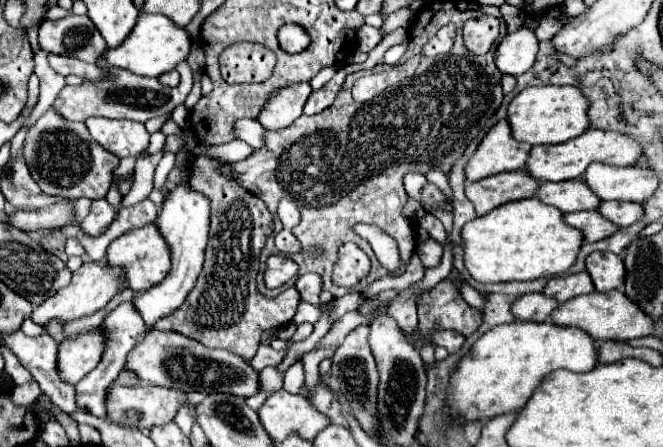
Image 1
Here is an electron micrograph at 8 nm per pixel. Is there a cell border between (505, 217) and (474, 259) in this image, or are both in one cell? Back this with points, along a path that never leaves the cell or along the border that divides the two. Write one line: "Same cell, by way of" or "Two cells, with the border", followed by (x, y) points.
Same cell, by way of (499, 225)

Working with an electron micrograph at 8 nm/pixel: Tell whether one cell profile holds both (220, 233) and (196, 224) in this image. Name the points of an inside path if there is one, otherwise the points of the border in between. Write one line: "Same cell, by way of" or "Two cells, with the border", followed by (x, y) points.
Two cells, with the border (202, 269), (204, 254), (209, 240), (211, 202), (208, 197), (205, 197), (204, 193), (193, 189), (191, 185)

